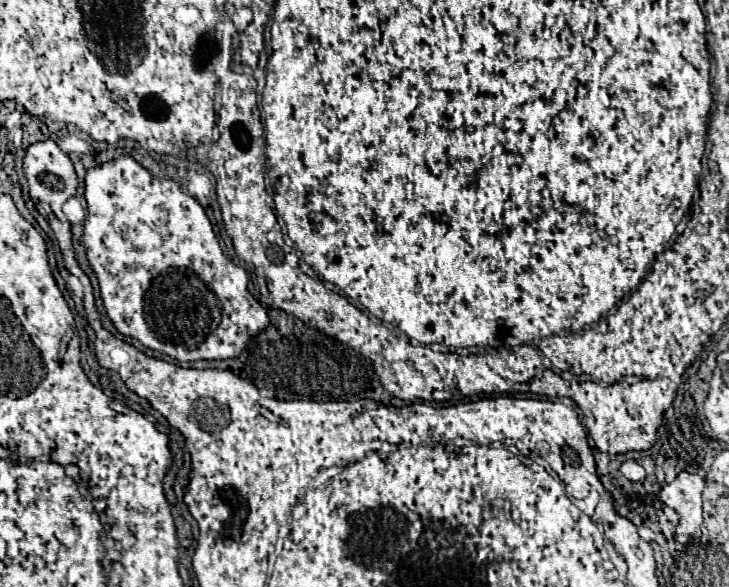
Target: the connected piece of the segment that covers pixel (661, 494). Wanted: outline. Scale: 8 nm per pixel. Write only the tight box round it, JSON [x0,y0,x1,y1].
[652,471,704,545]

